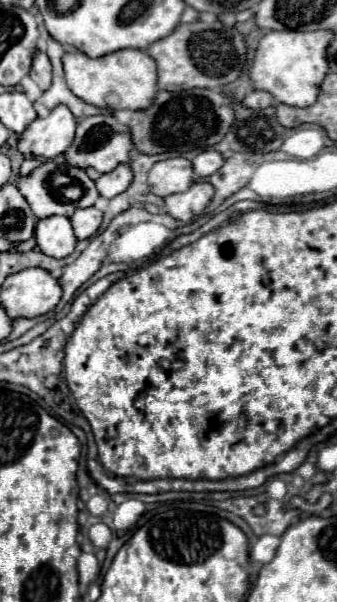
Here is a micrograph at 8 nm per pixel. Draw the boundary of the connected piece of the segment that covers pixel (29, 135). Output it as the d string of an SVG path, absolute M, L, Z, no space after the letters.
M57 106L47 118L35 118L19 136L17 150L23 156L55 158L63 154L75 136L75 116L67 106Z

